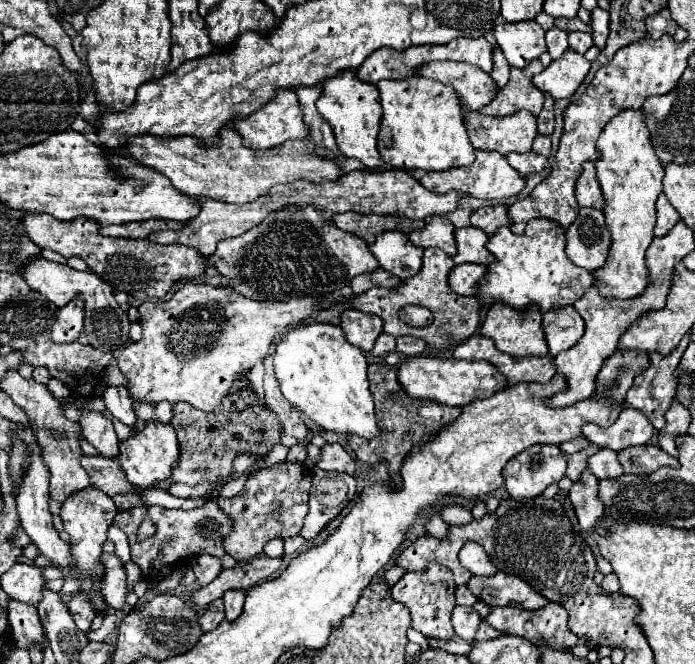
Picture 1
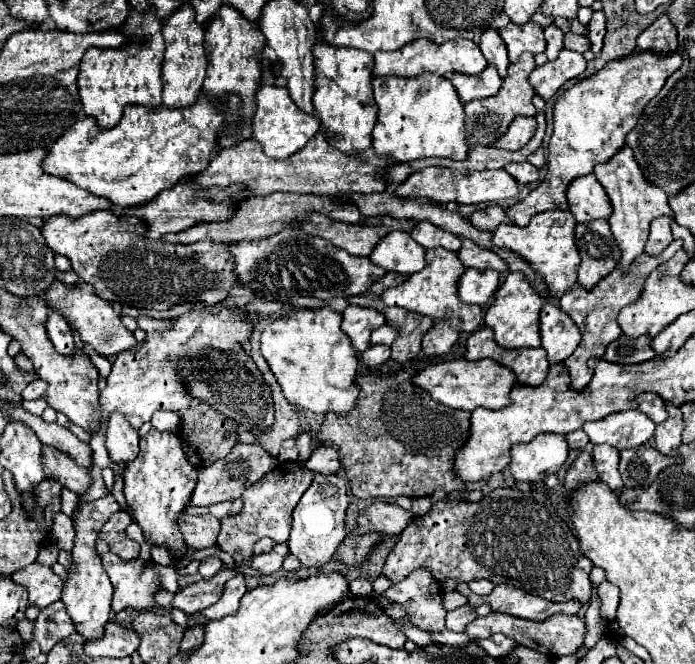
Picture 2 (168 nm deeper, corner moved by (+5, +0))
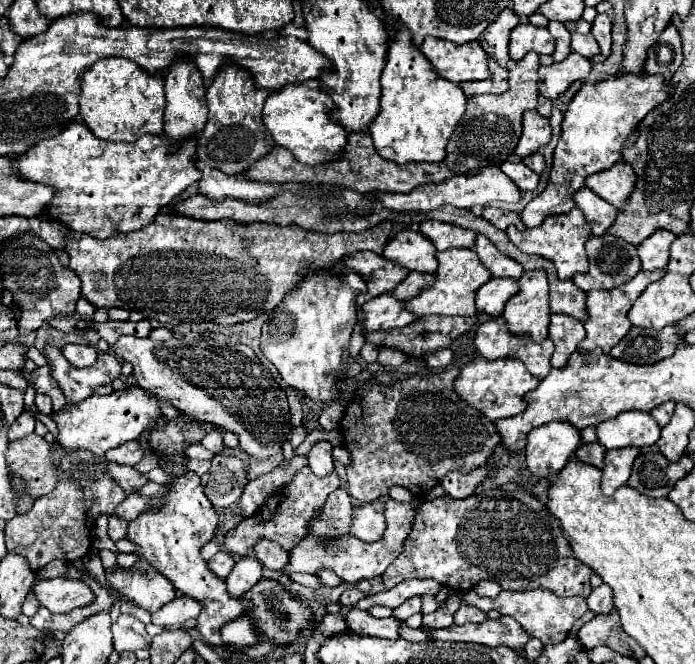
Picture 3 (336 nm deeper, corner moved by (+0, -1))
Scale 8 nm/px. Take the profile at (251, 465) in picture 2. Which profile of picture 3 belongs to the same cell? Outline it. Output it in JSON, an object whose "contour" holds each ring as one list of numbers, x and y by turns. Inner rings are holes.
{"contour":[[219,454,211,460,209,472,201,476,201,484,213,508,227,508,243,494,247,484,245,462,237,456]]}

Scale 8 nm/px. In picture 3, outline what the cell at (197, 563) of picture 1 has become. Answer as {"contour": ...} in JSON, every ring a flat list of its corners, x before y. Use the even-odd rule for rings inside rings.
{"contour":[[219,550,219,552,209,560,211,572,213,572,215,576,219,576,219,578,227,578,233,566,235,566,235,558,233,558,229,552,225,552,225,550]]}

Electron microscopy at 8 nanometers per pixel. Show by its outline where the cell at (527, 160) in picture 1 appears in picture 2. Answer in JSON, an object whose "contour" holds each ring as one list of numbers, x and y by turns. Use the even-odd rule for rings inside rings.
{"contour":[[522,161,522,163,508,163,504,169,506,169,520,185,534,183,534,181,538,181,538,177,540,177,540,171,538,171,532,163,528,163,528,161]]}

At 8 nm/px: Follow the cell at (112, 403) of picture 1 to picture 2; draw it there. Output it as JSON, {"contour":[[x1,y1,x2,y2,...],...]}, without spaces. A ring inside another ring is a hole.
{"contour":[[110,415,106,431,106,447,114,463,128,463,138,455,138,431,124,415]]}

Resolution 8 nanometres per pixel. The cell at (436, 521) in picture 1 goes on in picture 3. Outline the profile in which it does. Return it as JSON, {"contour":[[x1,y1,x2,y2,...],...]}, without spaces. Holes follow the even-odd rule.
{"contour":[[391,486,389,496,397,502,413,502,413,494,407,488,401,488,401,486]]}

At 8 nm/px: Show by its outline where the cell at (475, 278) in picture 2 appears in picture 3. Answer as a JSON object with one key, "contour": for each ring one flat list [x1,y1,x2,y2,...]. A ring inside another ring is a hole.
{"contour":[[491,278,477,290,477,310,501,316,509,298,519,292,519,282,513,278]]}

